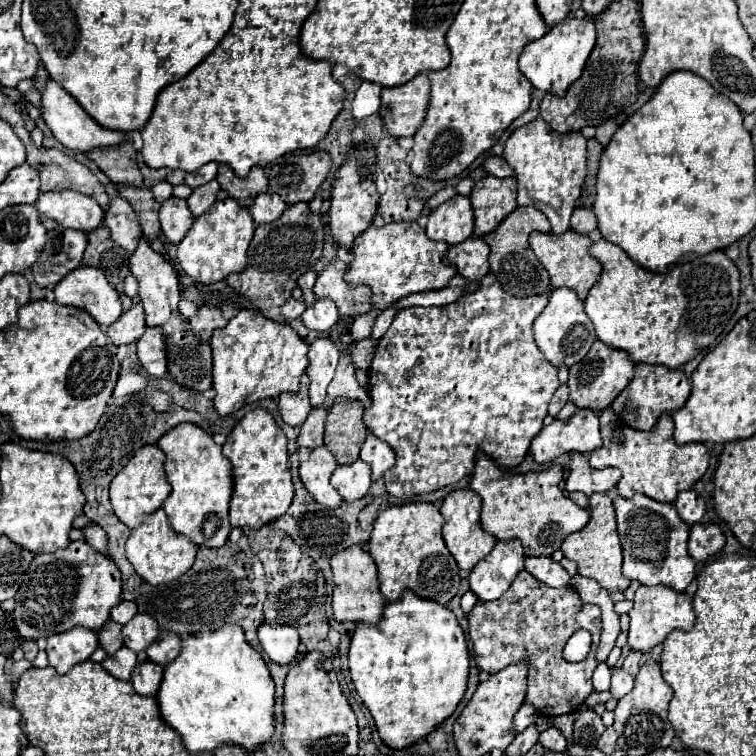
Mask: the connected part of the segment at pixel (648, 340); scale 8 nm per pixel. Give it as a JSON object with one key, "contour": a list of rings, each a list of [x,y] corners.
{"contour":[[[607,239],[593,241],[591,255],[603,265],[601,279],[589,289],[585,299],[585,313],[593,321],[597,339],[603,343],[627,351],[633,363],[651,363],[677,369],[693,359],[703,347],[713,345],[739,303],[739,271],[725,251],[711,251],[699,255],[689,263],[675,265],[669,273],[653,273],[629,259],[629,255]]]}

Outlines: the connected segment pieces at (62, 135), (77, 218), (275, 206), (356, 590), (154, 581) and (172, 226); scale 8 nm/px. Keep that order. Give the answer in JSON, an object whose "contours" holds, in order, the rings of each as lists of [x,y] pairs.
{"contours":[[[[49,81],[45,85],[45,89],[41,91],[41,115],[47,123],[47,127],[51,129],[53,137],[67,149],[71,149],[73,153],[87,153],[91,149],[97,147],[113,147],[113,145],[121,145],[123,141],[127,141],[129,137],[125,133],[119,131],[111,131],[101,127],[99,123],[95,123],[85,111],[83,107],[63,89],[59,87],[55,81]]],[[[75,191],[41,193],[35,207],[41,215],[55,219],[65,229],[89,233],[103,223],[103,209],[99,203]]],[[[265,191],[263,195],[257,195],[249,207],[251,215],[253,215],[253,221],[259,225],[259,223],[271,223],[275,219],[281,217],[285,209],[285,203],[279,195],[271,193],[271,191]]],[[[347,547],[347,551],[339,551],[339,555],[331,557],[333,569],[333,617],[337,621],[363,621],[377,623],[383,613],[385,599],[379,591],[377,567],[363,547]]],[[[163,509],[151,513],[147,519],[143,519],[143,523],[137,529],[133,529],[127,539],[129,563],[135,567],[137,575],[151,585],[165,585],[165,583],[181,577],[193,565],[195,553],[197,553],[197,545],[191,539],[187,539],[185,535],[173,531]]],[[[169,197],[167,201],[163,201],[159,211],[159,221],[167,241],[179,243],[193,225],[193,213],[187,207],[187,199],[183,201],[179,197]]]]}

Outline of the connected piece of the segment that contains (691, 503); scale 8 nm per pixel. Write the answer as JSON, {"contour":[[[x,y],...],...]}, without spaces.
{"contour":[[[693,489],[689,491],[681,491],[675,499],[675,507],[679,511],[679,517],[687,523],[687,525],[693,525],[693,523],[699,523],[705,515],[705,503],[701,499],[699,493],[695,493]]]}

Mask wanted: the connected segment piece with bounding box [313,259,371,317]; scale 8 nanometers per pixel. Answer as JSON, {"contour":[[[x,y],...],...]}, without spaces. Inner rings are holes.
{"contour":[[[341,259],[331,261],[321,275],[317,277],[317,283],[313,287],[317,299],[331,299],[337,309],[339,315],[343,317],[357,317],[363,315],[371,309],[371,289],[367,285],[347,285],[345,281],[345,273],[347,273],[347,263],[343,263]]]}

